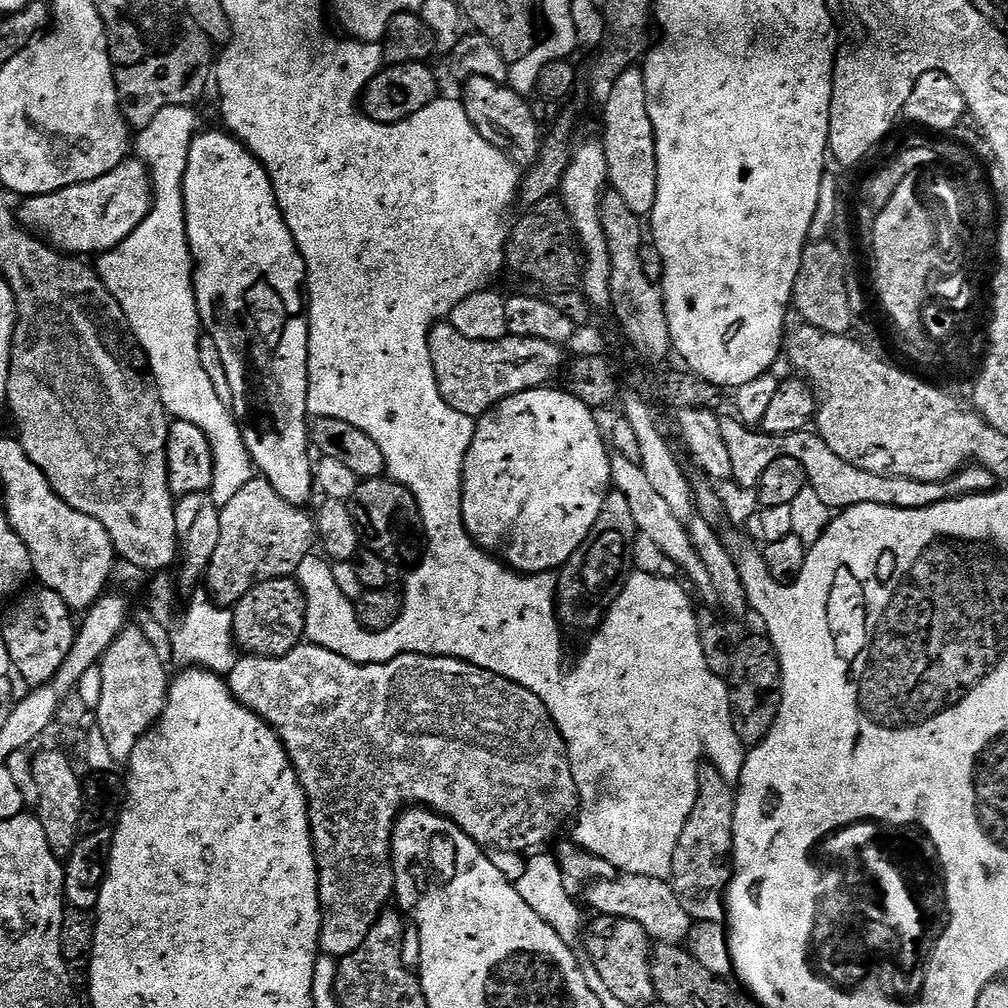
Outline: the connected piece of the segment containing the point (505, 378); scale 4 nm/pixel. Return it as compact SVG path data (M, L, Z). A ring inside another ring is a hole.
M437 322L432 325L432 333L428 336L430 346L430 362L434 366L434 378L438 382L438 390L442 398L454 410L473 418L485 416L495 404L500 404L527 388L543 388L551 385L556 375L561 375L565 367L565 349L554 342L542 342L542 338L526 338L525 336L503 336L494 342L478 342L458 334L451 322Z

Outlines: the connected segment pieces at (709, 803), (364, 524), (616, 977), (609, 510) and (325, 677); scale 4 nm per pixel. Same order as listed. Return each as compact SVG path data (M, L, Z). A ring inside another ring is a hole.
M711 766L701 767L698 778L698 798L678 847L674 849L674 862L670 883L682 910L691 920L721 922L726 916L726 893L732 881L732 843L734 842L734 810L736 794L733 785L724 781L720 772Z
M391 478L361 480L350 507L363 547L367 551L378 554L378 558L382 558L389 566L415 566L420 563L426 547L424 523L418 502L414 494L406 490L406 486Z
M597 915L596 921L586 928L586 944L591 964L598 970L606 990L619 998L625 1006L648 1004L656 1000L656 987L652 977L652 949L654 941L638 922L617 916Z
M615 490L609 491L608 497L602 502L598 522L594 522L586 542L574 550L574 554L558 572L556 615L565 629L581 628L588 634L604 623L604 617L628 581L637 535L634 514L625 496ZM608 564L612 564L612 577L604 580Z
M301 642L294 651L285 656L250 656L241 655L232 672L226 676L228 688L242 706L261 716L280 734L280 741L288 751L288 757L296 769L302 790L308 799L308 817L312 827L312 845L316 851L318 882L320 883L320 907L324 910L324 921L320 931L320 950L323 955L337 958L348 956L370 934L370 926L380 917L381 912L389 907L388 899L393 899L396 891L394 870L392 869L392 833L406 806L423 806L454 821L475 844L485 850L497 848L521 854L540 850L544 843L563 826L568 815L578 808L578 793L574 774L570 770L566 742L552 721L550 710L542 706L538 694L530 694L526 686L502 678L482 666L474 666L465 660L455 660L449 656L423 656L417 652L407 652L384 664L355 664L334 650L326 650L311 642Z

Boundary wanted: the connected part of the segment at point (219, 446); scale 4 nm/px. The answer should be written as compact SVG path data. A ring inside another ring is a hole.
M187 103L166 106L166 110L158 110L150 126L139 129L137 136L140 137L137 140L135 137L134 152L139 159L150 165L152 194L155 197L152 209L142 222L142 226L138 226L138 230L134 230L134 234L130 234L126 242L122 242L114 250L100 253L94 267L106 290L110 290L110 294L114 294L114 298L122 306L130 330L135 334L140 349L148 358L152 379L160 388L160 397L169 417L191 422L194 426L198 426L198 430L202 430L202 434L206 434L214 454L214 478L210 494L214 502L222 506L230 502L230 498L234 498L234 494L238 494L238 490L242 490L246 482L253 480L254 465L252 456L246 450L246 442L242 438L240 425L237 424L231 407L224 404L222 398L218 398L218 393L210 382L210 374L202 370L200 361L202 325L196 305L196 287L192 285L194 265L192 251L186 238L186 214L184 213L184 175L192 137L197 135L198 127L196 128L196 112L188 107Z

